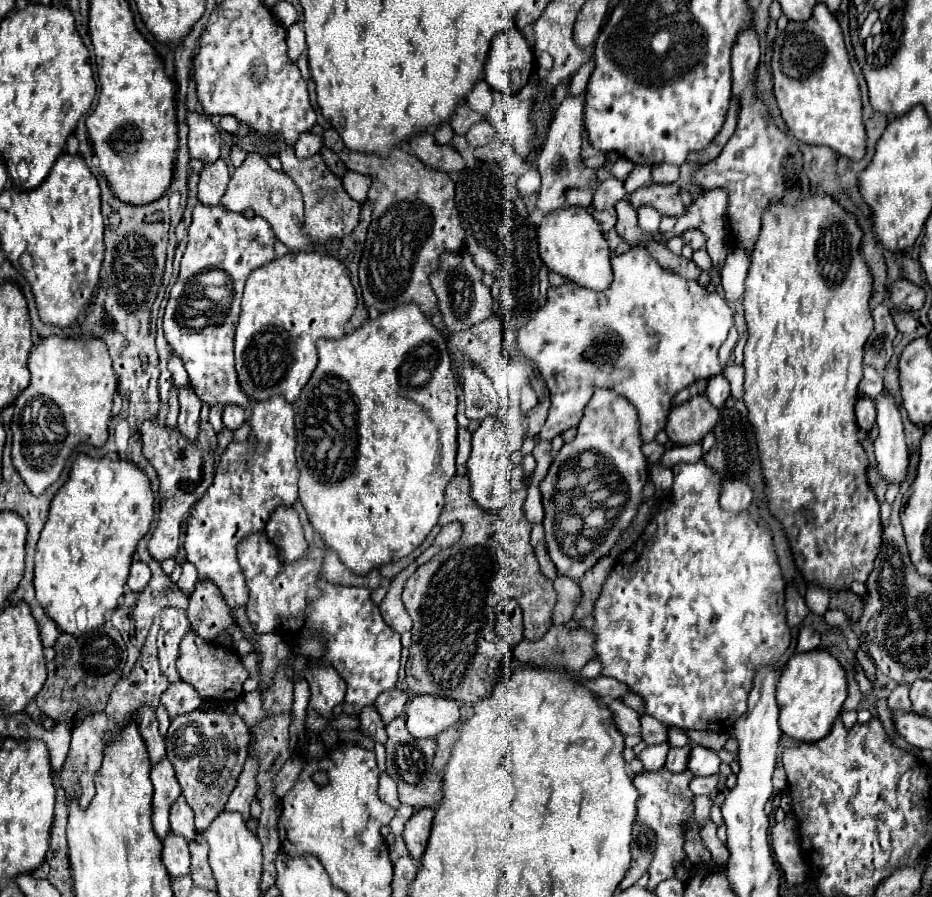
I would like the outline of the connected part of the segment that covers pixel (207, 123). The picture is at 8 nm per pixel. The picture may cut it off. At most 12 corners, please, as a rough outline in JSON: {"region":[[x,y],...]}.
{"region":[[188,112],[190,158],[220,158],[218,126],[206,114]]}

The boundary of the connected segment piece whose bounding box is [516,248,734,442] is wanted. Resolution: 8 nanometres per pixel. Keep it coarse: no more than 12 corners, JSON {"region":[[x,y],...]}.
{"region":[[646,248],[564,282],[518,332],[550,390],[540,440],[616,388],[644,442],[724,372],[716,292]]}

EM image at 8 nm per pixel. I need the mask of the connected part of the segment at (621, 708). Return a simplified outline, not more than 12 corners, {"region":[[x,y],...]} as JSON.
{"region":[[620,700],[606,706],[622,734],[638,734],[640,714]]}

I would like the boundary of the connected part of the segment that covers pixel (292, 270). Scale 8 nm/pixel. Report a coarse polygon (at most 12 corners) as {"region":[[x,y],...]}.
{"region":[[289,252],[248,276],[236,372],[296,402],[356,308],[346,266]]}

